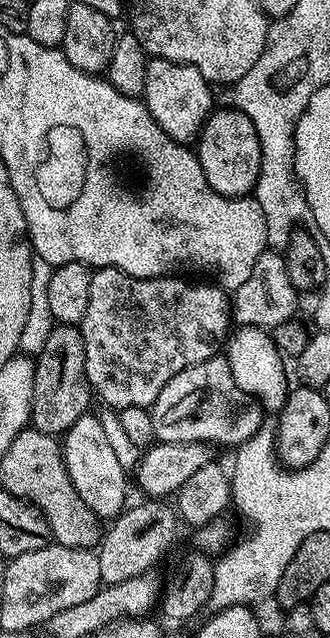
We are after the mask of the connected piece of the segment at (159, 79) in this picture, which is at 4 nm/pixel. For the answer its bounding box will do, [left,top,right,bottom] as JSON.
[142,57,214,143]

